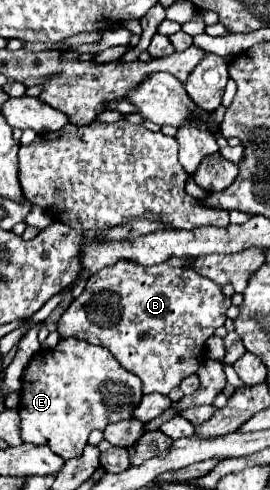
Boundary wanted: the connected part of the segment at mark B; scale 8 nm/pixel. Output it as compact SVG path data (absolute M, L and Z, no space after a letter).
M171 258L169 262L161 262L161 266L137 266L137 262L117 262L117 266L107 266L105 270L99 270L97 274L93 274L87 284L85 284L85 290L79 298L75 298L71 302L71 306L65 310L65 314L59 318L57 322L57 332L61 336L61 340L65 338L79 338L79 340L85 340L85 342L91 342L91 344L99 344L99 346L105 346L111 354L115 354L115 358L121 362L121 366L133 374L137 374L143 382L143 392L145 394L151 394L151 392L159 392L159 394L169 394L173 388L177 388L181 384L183 378L191 376L197 372L199 364L203 362L203 356L205 356L205 342L207 338L213 336L213 332L225 324L227 320L227 308L231 306L231 298L227 298L221 290L221 286L217 286L213 280L209 278L203 278L201 274L197 274L197 270L193 270L193 262L195 258Z

